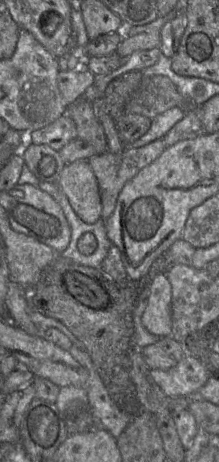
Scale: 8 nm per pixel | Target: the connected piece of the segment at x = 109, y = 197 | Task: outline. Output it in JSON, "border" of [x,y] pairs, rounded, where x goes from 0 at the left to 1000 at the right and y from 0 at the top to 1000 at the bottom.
{"border":[[[717,301],[639,320],[571,320],[548,333],[489,327],[402,344],[452,400],[461,474],[489,476],[516,463],[566,400],[717,344],[753,320],[749,305]]]}

